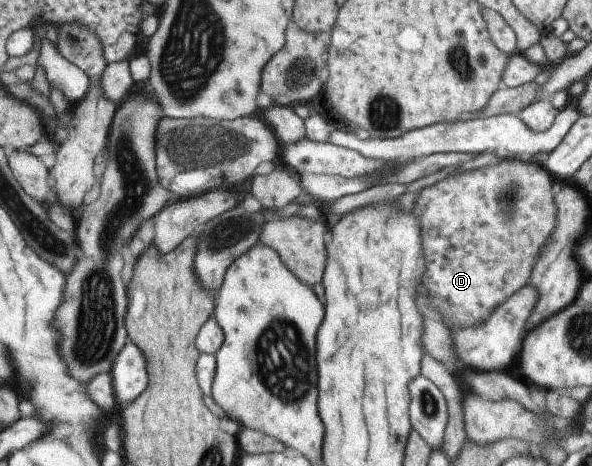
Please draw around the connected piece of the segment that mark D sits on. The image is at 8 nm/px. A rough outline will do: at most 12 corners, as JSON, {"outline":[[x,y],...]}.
{"outline":[[516,157],[419,193],[450,331],[527,287],[552,177]]}

